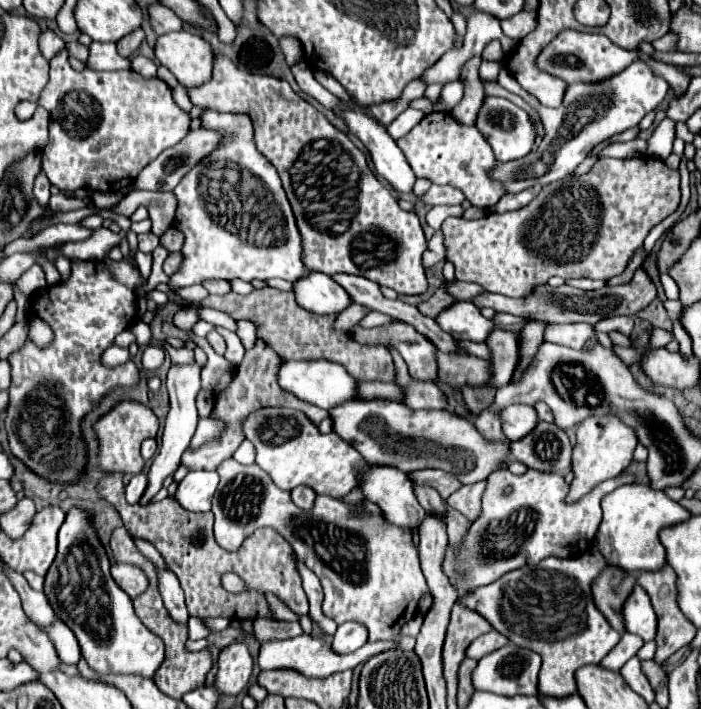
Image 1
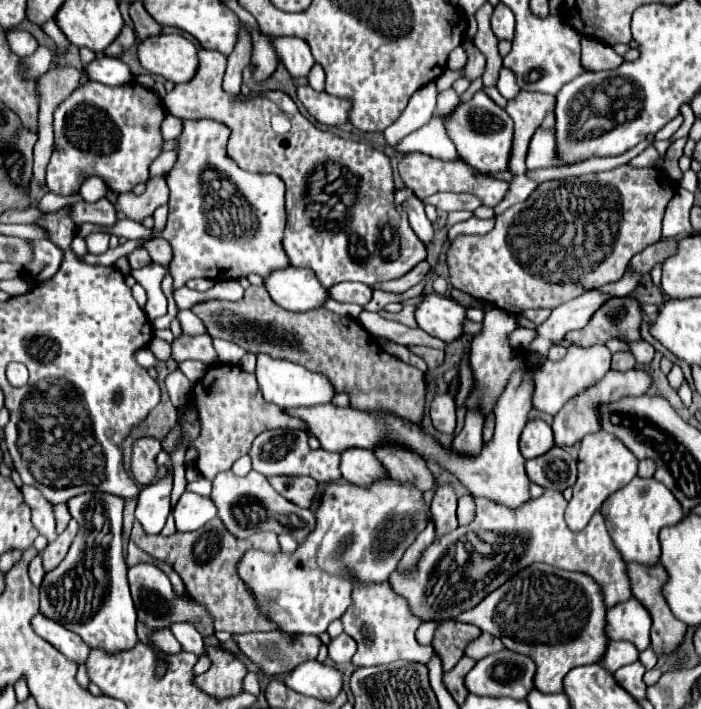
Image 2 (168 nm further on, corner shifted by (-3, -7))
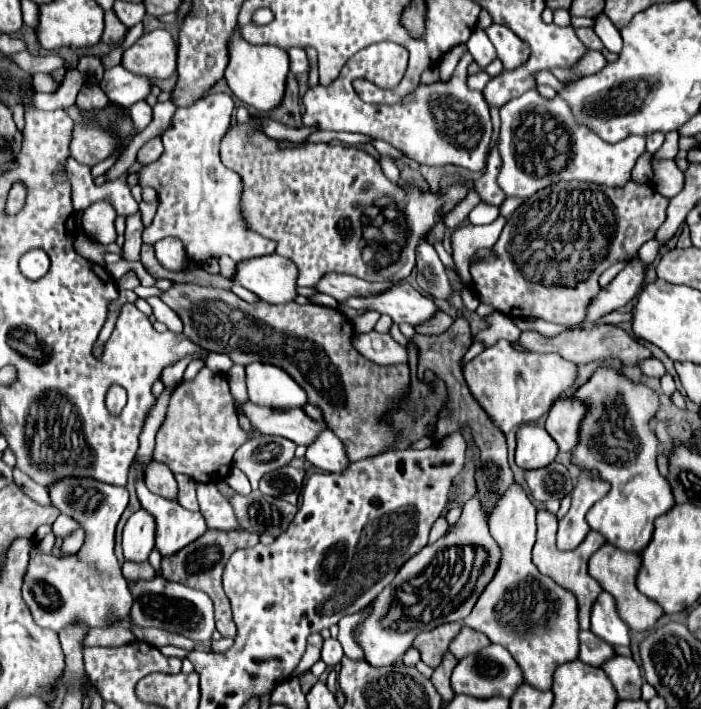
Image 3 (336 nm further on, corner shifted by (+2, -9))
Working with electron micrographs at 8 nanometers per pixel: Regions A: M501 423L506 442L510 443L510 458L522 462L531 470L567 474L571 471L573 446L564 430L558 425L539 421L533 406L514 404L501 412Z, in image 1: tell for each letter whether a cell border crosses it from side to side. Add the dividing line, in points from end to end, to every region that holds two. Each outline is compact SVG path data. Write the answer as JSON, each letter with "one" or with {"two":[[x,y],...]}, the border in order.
{"A":{"two":[[538,420],[536,425],[526,435],[510,443]]}}

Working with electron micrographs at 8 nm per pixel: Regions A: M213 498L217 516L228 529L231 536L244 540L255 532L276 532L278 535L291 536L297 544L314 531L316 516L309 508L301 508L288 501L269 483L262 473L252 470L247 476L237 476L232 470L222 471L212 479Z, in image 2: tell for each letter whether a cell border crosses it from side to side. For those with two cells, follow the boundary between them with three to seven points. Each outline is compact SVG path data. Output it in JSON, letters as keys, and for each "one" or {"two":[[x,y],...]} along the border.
{"A":"one"}

